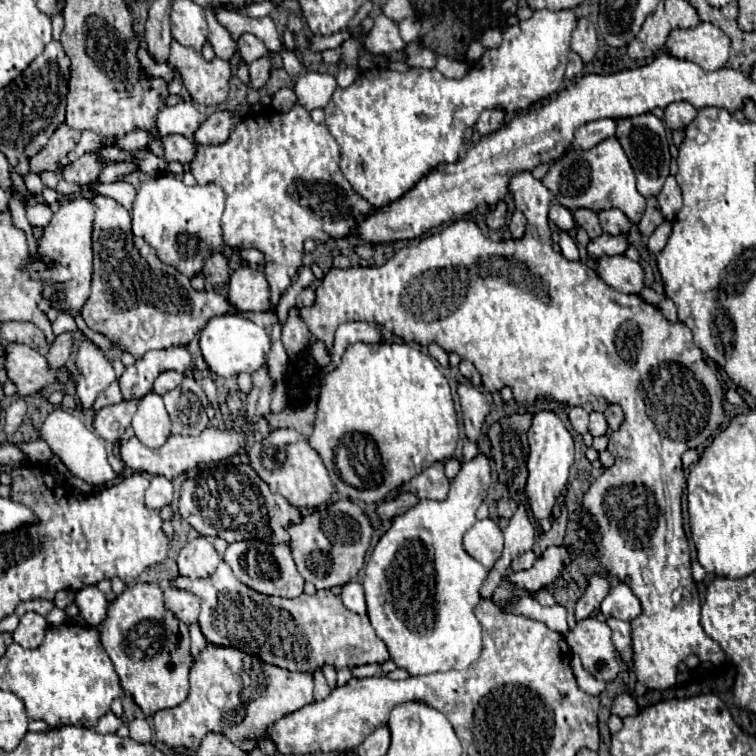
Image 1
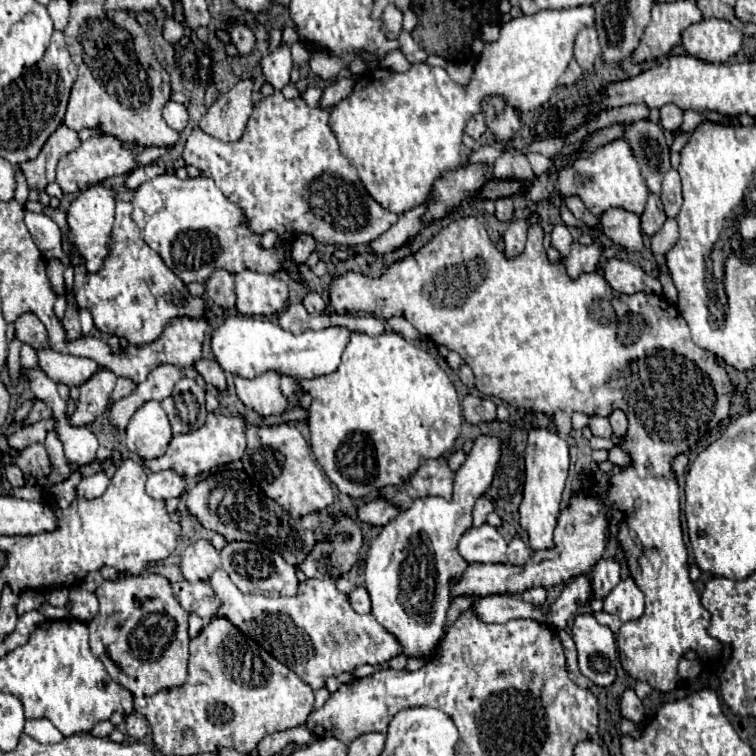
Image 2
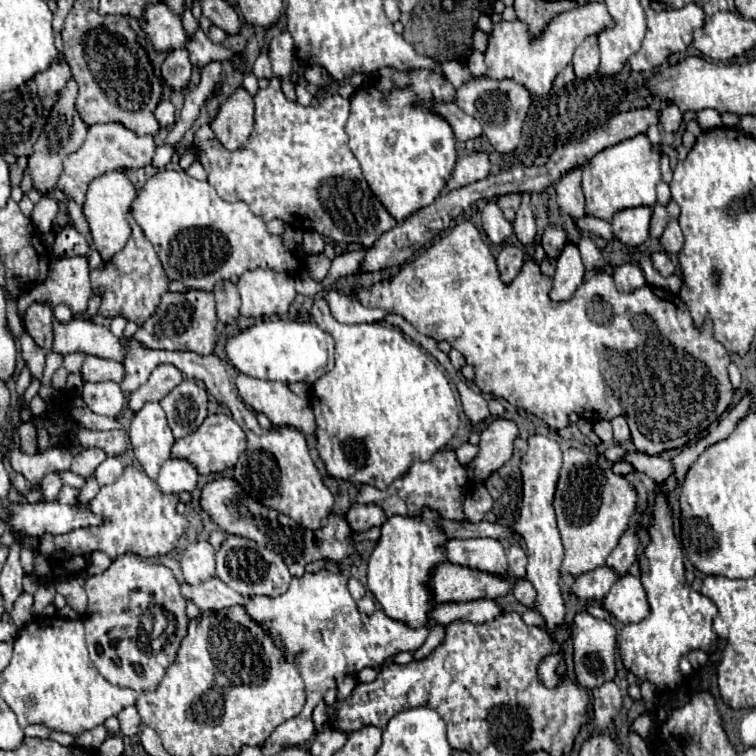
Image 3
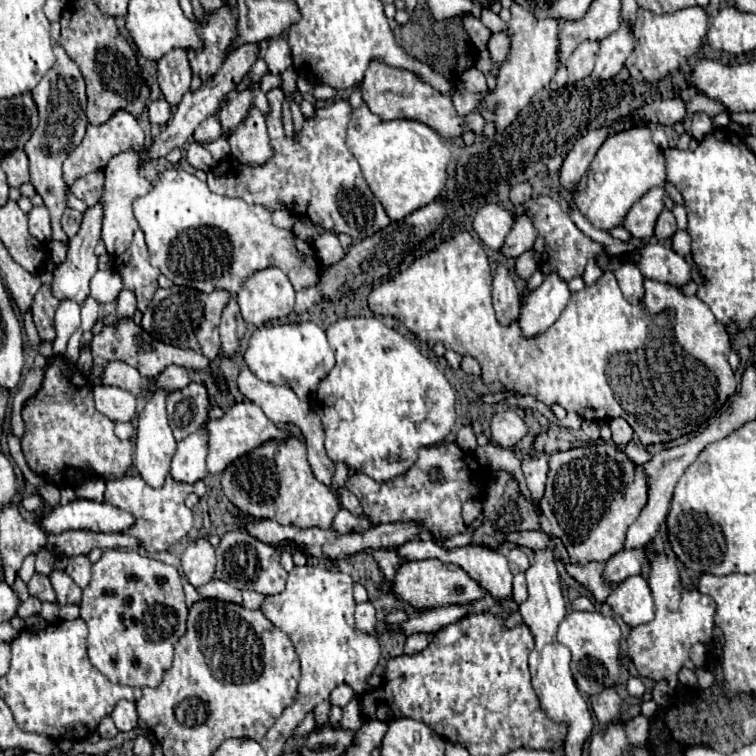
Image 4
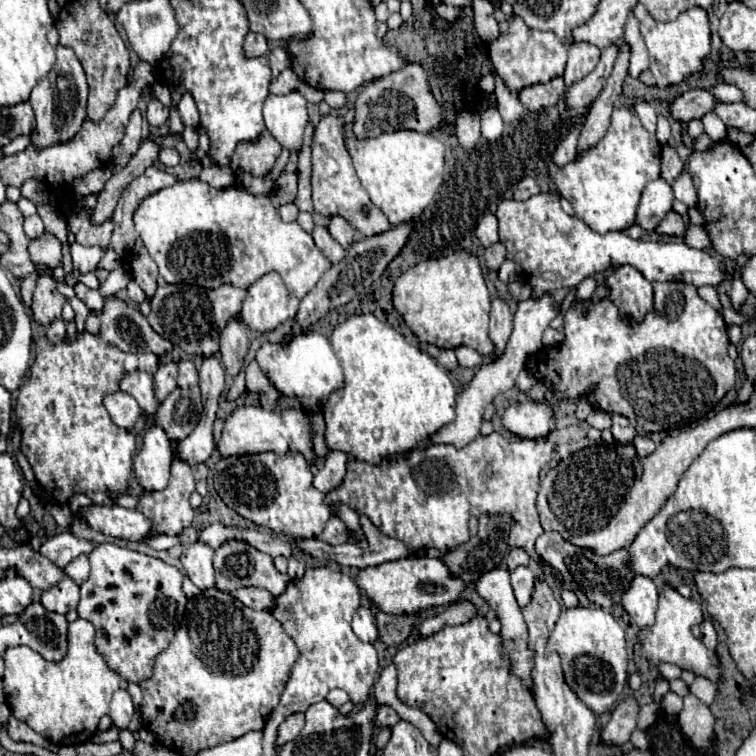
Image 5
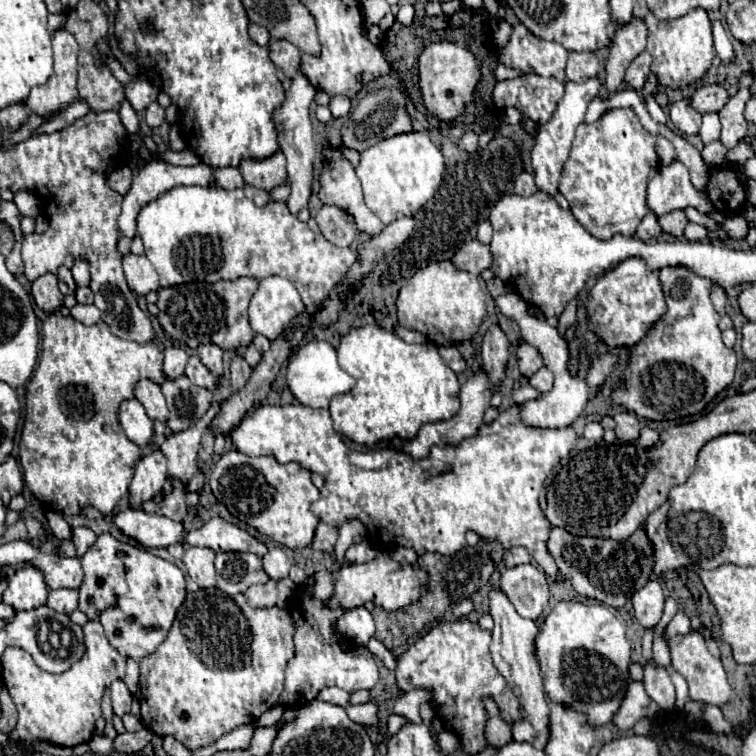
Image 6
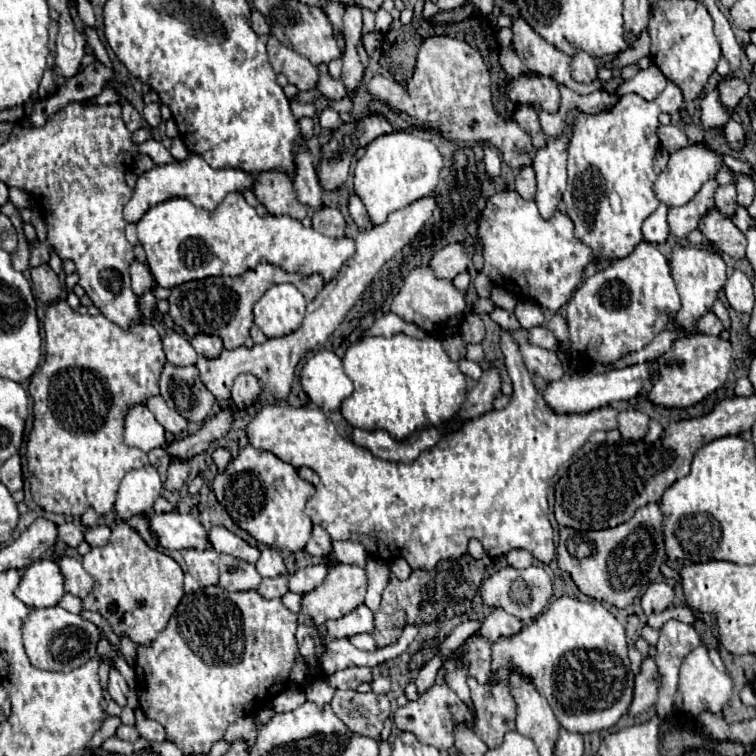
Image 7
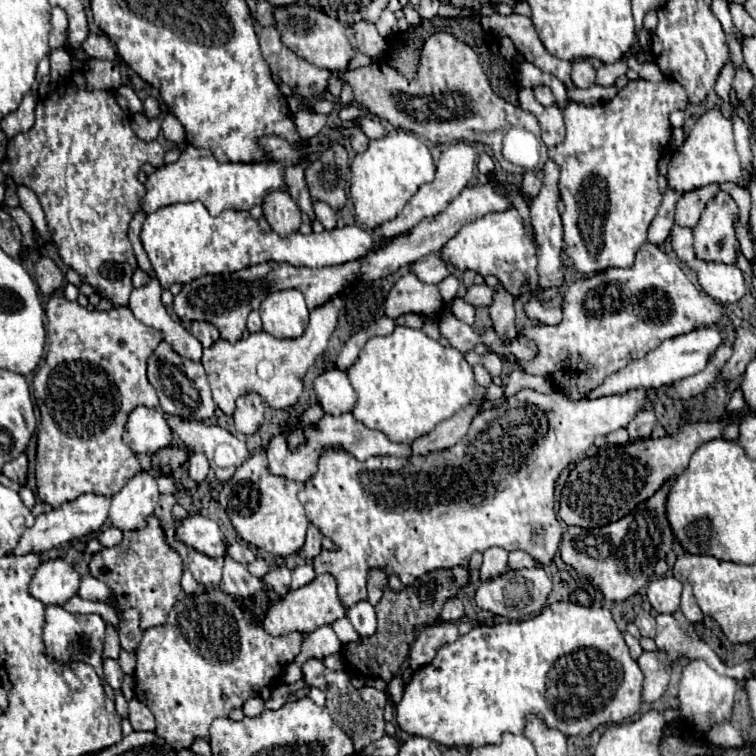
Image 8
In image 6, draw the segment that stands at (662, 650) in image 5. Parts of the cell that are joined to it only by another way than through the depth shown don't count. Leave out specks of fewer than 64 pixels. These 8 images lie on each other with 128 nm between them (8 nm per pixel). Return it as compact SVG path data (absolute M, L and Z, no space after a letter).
M676 636L676 638L670 638L668 644L670 644L672 666L676 668L676 672L680 672L686 678L686 682L690 686L690 700L696 700L700 704L722 706L730 698L732 690L726 680L722 662L708 652L704 638L702 636Z

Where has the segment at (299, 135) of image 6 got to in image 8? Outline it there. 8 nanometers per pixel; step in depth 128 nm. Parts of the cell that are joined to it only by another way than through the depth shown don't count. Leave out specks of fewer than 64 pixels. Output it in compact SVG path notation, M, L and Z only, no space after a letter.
M316 202L314 212L316 212L316 218L322 222L324 230L334 230L336 228L336 212L328 204Z

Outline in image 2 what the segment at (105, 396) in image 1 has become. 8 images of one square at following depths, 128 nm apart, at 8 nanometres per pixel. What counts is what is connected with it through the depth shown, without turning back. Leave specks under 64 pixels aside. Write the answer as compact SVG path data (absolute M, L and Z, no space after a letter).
M118 378L116 388L114 388L114 392L112 392L112 402L116 402L116 400L128 396L134 388L136 388L136 384L134 384L130 378Z

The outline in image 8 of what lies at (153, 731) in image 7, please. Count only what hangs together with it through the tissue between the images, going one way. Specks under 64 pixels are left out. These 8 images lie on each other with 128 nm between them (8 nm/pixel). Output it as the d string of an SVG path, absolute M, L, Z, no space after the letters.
M132 698L128 702L128 718L132 722L132 728L134 730L154 730L156 728L156 722L154 722L154 716L152 712L148 710L148 706L138 700L138 698Z

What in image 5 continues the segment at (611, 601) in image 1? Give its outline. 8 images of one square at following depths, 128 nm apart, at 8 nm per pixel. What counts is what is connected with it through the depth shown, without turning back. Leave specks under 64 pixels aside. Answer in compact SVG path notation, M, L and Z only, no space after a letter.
M638 574L636 580L632 580L632 588L622 596L622 606L640 628L652 626L658 608L658 588L654 580Z

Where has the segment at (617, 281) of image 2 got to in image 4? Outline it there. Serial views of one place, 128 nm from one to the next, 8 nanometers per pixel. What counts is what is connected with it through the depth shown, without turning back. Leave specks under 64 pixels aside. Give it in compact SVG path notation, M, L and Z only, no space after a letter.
M622 264L616 272L616 280L618 280L618 286L624 294L624 298L630 302L630 304L640 304L642 296L644 296L644 276L640 274L640 270L636 268L636 264Z

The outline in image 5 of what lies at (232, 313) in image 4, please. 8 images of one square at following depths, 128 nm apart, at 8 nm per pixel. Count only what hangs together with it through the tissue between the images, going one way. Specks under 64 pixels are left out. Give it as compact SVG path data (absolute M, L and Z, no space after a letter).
M232 318L224 332L220 334L220 356L226 372L236 378L240 370L244 368L244 356L248 352L248 338L246 338L246 326Z

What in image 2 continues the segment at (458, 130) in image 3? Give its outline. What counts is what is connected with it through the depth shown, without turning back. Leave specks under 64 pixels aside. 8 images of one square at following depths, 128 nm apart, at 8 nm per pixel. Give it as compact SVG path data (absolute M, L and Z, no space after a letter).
M474 114L468 122L466 122L466 128L464 128L464 132L468 134L468 136L472 136L474 140L478 140L484 132L486 132L486 124L484 124L484 116L482 114Z

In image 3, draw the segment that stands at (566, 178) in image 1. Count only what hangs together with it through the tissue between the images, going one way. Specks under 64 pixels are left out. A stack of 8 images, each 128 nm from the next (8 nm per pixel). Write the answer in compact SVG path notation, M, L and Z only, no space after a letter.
M638 134L630 140L604 148L584 166L582 188L586 198L586 214L610 222L618 210L652 206L656 204L656 184L660 180L660 152L654 150L646 134Z

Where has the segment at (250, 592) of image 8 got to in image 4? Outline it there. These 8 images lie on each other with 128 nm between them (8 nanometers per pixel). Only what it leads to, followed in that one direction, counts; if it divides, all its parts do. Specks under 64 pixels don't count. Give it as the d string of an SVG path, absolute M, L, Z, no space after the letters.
M246 530L226 532L220 538L220 544L216 548L216 558L218 558L216 578L232 584L234 588L254 590L264 596L278 594L284 590L288 572L280 566L280 554L270 544L264 544L264 542L256 540L254 536L250 536Z

